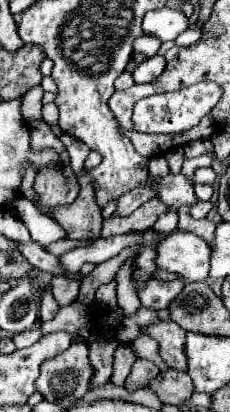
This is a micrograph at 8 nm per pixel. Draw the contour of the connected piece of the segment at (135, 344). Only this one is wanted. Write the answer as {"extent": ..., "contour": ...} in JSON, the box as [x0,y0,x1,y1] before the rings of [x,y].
{"extent":[132,335,168,373],"contour":[[[138,335],[138,337],[132,342],[132,348],[138,357],[145,357],[154,362],[154,364],[158,366],[160,373],[164,373],[168,370],[168,367],[162,362],[162,359],[158,354],[158,343],[148,335]]]}

